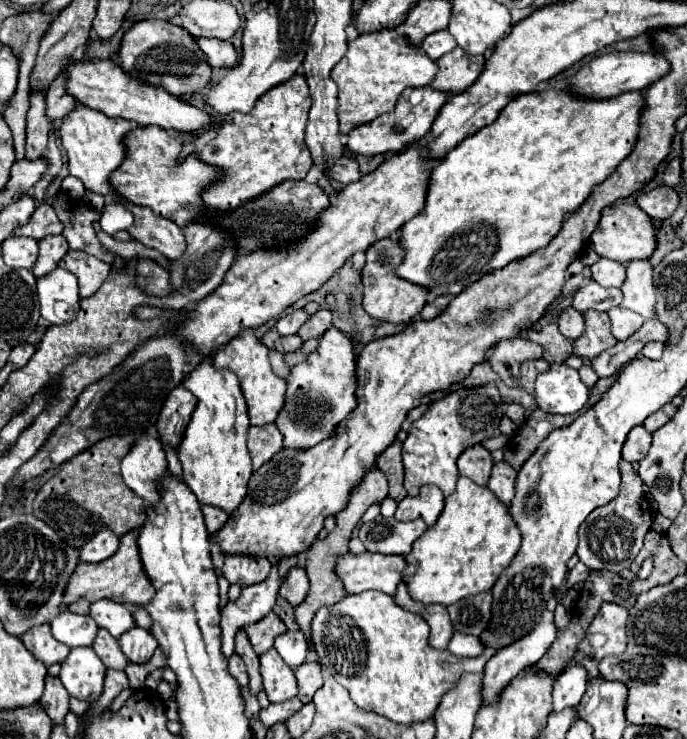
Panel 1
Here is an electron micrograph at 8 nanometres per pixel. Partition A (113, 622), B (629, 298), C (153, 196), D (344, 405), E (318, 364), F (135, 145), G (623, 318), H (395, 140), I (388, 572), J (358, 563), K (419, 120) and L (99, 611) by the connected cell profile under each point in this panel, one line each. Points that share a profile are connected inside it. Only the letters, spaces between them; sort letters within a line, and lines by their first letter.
A L
B
C F
D E
G
H K
I J

